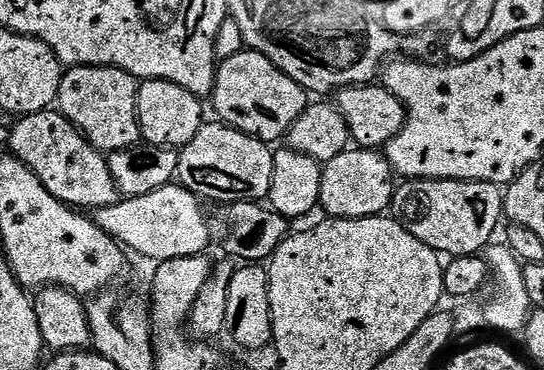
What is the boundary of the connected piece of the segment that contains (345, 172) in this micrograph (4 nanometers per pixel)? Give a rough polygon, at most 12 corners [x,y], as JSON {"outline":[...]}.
{"outline":[[347,148],[322,166],[330,218],[391,209],[396,175],[379,151]]}

